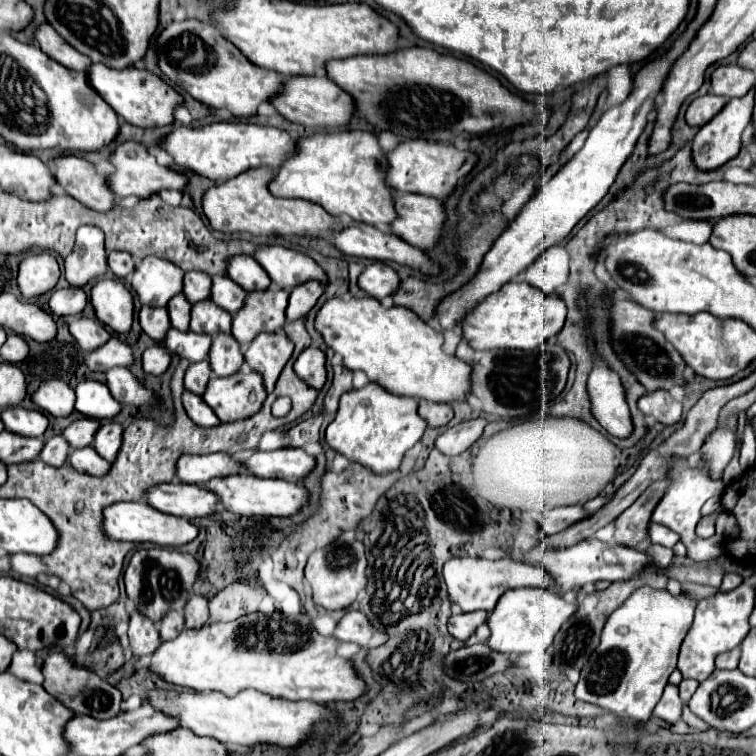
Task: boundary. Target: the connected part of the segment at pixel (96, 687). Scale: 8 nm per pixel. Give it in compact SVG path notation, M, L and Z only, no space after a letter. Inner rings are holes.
M53 652L45 664L43 664L43 688L55 696L59 702L75 710L77 716L93 716L93 718L113 718L121 710L121 692L109 684L107 680L101 680L91 670L83 670L75 664L71 664L63 654Z

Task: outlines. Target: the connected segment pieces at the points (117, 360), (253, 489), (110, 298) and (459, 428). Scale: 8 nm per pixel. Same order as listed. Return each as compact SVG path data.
M111 338L101 348L89 352L85 356L85 364L93 372L105 372L105 370L109 370L113 366L129 368L133 364L133 354L131 354L131 348L125 342L121 342L117 338Z
M235 474L225 478L213 478L207 484L207 490L219 496L219 502L225 510L241 514L241 516L293 516L303 506L309 504L309 490L301 484L293 484L287 480L271 480L259 478L253 474Z
M99 280L91 290L97 318L115 332L127 334L133 324L133 296L119 280Z
M475 418L475 420L467 420L461 422L457 426L451 426L449 430L445 430L437 440L435 440L435 448L441 450L447 456L457 456L463 454L465 450L469 450L473 446L473 442L483 434L485 428L485 420L483 418Z

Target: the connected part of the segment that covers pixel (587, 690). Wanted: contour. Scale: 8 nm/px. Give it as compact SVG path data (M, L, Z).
M641 586L607 620L601 642L589 656L575 686L575 698L599 704L621 720L647 722L663 688L677 666L677 654L693 622L697 602L687 596L671 596L667 590Z

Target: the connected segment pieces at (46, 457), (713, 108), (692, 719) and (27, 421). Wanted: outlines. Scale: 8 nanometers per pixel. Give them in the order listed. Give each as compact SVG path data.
M53 436L51 440L47 440L47 444L45 444L45 448L43 448L39 458L49 466L57 466L59 468L59 466L63 466L67 462L69 450L71 448L69 448L69 444L65 442L63 436Z
M705 94L701 98L695 98L685 114L685 120L689 126L703 126L713 116L717 116L717 112L721 112L727 102L729 102L729 98L721 98L715 94Z
M687 706L683 708L683 720L691 726L691 730L693 730L693 732L703 732L703 730L707 730L707 728L709 728L709 726L707 726L701 718L697 718L697 716L687 708Z
M21 406L7 408L1 414L1 420L5 424L5 430L19 434L19 436L41 436L47 430L47 416L37 410L25 410Z

